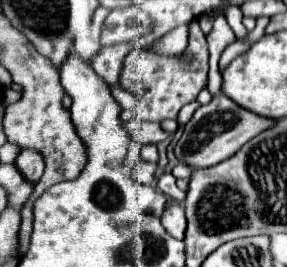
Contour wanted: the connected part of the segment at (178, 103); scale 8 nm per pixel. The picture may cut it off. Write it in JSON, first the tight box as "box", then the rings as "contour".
{"box":[120,21,208,121],"contour":[[[196,21],[188,23],[190,37],[186,51],[194,55],[194,61],[190,65],[180,63],[178,59],[166,59],[152,55],[144,49],[132,49],[124,61],[122,73],[120,73],[120,85],[122,89],[130,91],[138,103],[134,107],[136,119],[142,121],[162,121],[162,119],[176,119],[178,111],[196,99],[196,95],[206,87],[208,83],[208,45],[206,35],[198,27]]]}

